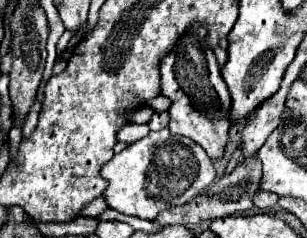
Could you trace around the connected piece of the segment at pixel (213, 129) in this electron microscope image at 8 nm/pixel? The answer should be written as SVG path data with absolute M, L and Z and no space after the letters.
M194 26L176 42L174 50L164 58L162 68L162 88L160 92L172 100L170 106L170 124L168 128L174 134L192 138L196 144L200 144L206 154L212 160L218 160L226 152L228 144L228 132L232 126L232 98L226 88L224 78L220 76L220 66L216 62L214 52L204 42L204 28Z

